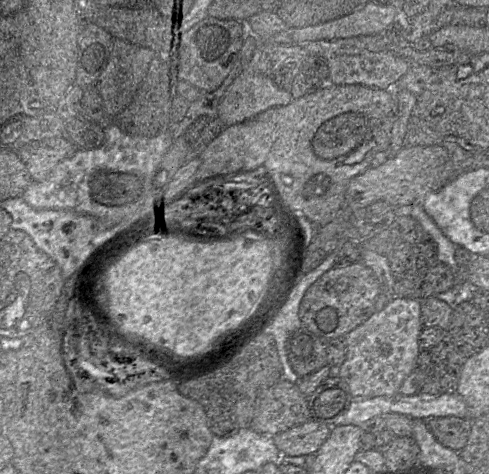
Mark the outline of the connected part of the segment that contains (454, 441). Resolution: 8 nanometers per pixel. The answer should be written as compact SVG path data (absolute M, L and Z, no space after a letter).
M446 416L425 421L428 429L443 446L460 452L466 445L471 430L471 419Z

